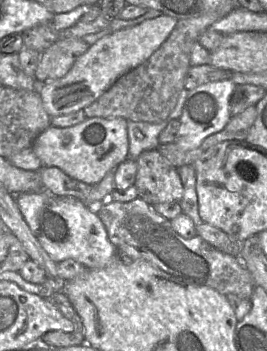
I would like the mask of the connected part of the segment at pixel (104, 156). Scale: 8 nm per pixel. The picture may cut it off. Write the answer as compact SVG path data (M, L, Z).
M93 117L66 128L51 125L35 139L31 150L43 166L57 167L73 179L95 185L128 158L127 120Z

